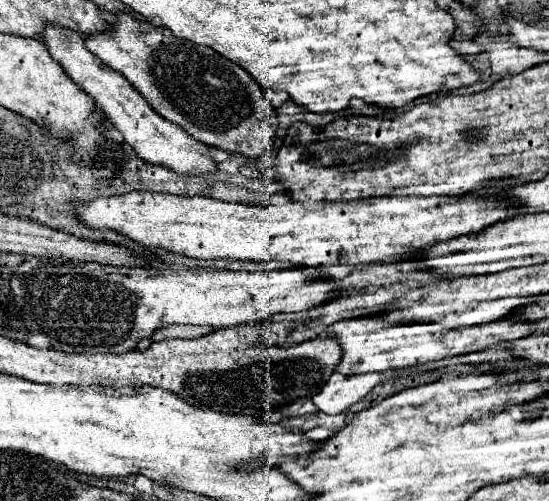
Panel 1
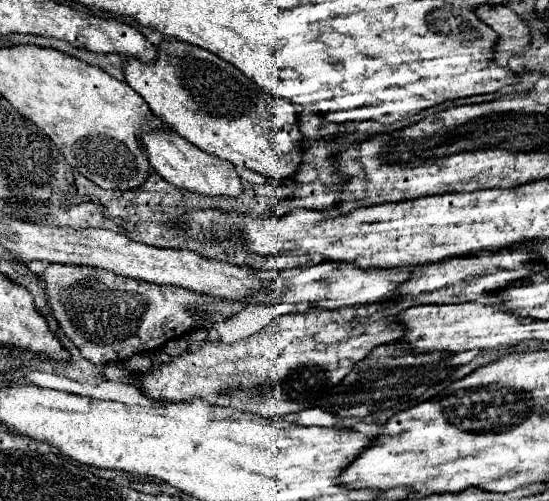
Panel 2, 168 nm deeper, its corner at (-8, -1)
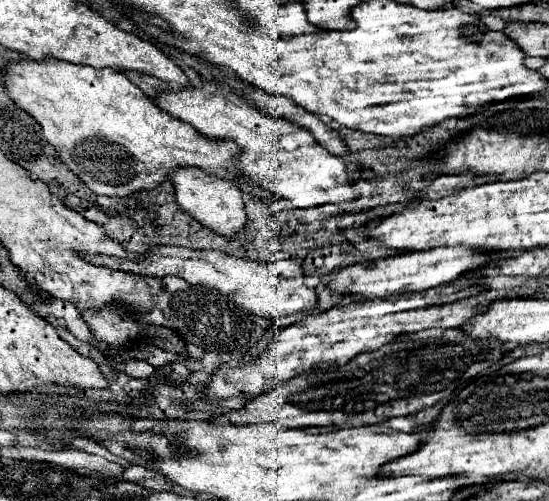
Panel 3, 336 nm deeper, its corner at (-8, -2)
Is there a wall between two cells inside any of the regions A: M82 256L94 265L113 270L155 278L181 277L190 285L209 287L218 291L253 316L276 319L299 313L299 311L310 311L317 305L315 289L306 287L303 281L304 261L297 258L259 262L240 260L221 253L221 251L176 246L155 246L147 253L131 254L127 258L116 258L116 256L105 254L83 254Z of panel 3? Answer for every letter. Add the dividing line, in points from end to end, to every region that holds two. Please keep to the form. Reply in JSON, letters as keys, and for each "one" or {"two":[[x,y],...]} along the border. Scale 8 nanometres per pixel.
{"A":"one"}

